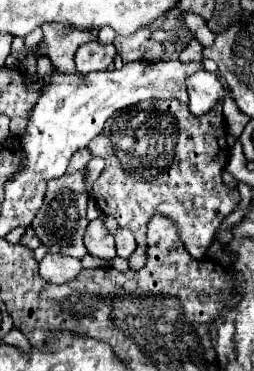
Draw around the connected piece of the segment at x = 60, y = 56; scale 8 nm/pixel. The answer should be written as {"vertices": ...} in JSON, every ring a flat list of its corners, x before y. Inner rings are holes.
{"vertices":[[44,24,44,42,34,48,22,48,16,58,18,62,24,62,26,56,48,56,56,68,60,68,60,74,76,74,74,68,74,52,80,44,98,40,96,34,92,32,82,32,82,30,72,30,64,28,60,24]]}

